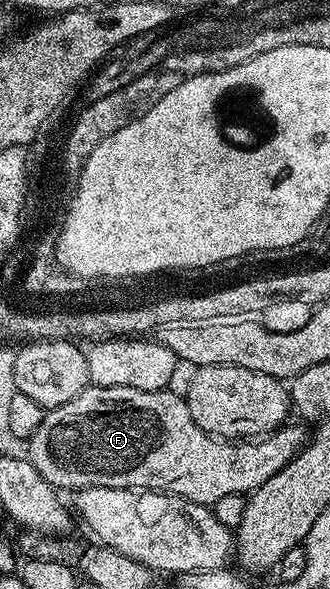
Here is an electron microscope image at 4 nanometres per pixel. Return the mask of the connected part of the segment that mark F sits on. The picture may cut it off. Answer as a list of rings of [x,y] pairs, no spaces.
[[[88,385],[87,389],[81,391],[69,404],[56,406],[44,413],[37,432],[33,432],[33,436],[29,440],[29,452],[26,457],[31,459],[31,463],[35,465],[37,472],[41,472],[41,476],[45,476],[45,480],[49,485],[63,492],[66,492],[66,490],[71,490],[70,492],[81,491],[86,486],[104,486],[105,488],[121,488],[122,490],[158,490],[161,494],[176,494],[182,498],[189,499],[190,502],[214,507],[215,502],[221,500],[221,496],[250,495],[252,490],[261,488],[261,484],[265,484],[265,480],[269,480],[269,476],[281,472],[281,468],[285,468],[285,464],[289,464],[300,454],[309,441],[309,430],[306,430],[303,426],[291,425],[284,424],[278,430],[273,430],[270,434],[260,436],[254,440],[224,440],[218,436],[205,433],[195,423],[187,407],[187,399],[184,395],[174,394],[168,389],[145,392],[137,388],[121,388],[120,386],[105,388],[104,386]]]

